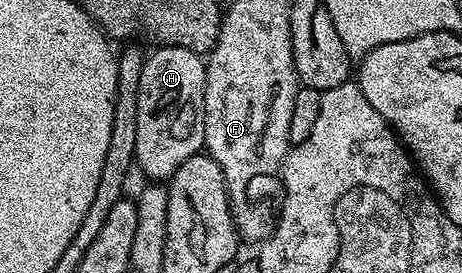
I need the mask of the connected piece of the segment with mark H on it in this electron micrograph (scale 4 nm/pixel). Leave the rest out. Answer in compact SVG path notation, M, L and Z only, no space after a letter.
M162 45L154 48L154 53L150 52L145 59L145 66L139 75L139 91L137 92L137 102L139 103L139 123L135 123L135 165L139 170L146 173L146 178L154 182L161 183L173 176L173 172L187 159L191 159L197 153L202 152L205 147L205 67L206 62L202 54L192 53L187 47L182 45Z

